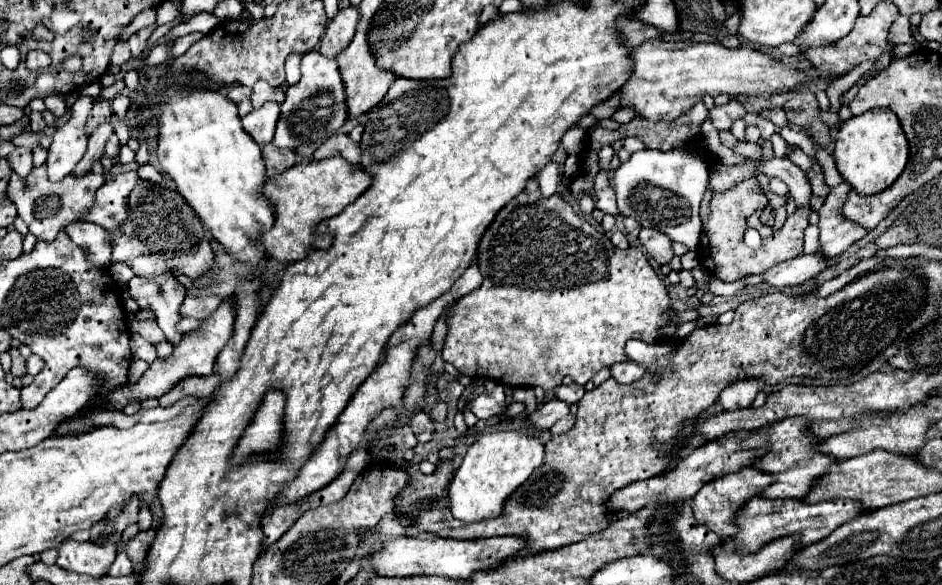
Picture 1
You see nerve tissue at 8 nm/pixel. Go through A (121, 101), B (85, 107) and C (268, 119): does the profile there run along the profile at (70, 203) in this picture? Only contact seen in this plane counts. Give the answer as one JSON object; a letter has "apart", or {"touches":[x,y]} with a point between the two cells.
{"A":"apart","B":{"touches":[51,179]},"C":"apart"}

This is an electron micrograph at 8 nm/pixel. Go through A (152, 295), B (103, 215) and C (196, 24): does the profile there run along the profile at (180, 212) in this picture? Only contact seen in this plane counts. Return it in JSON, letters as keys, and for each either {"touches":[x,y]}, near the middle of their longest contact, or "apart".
{"A":{"touches":[154,277]},"B":{"touches":[128,207]},"C":"apart"}

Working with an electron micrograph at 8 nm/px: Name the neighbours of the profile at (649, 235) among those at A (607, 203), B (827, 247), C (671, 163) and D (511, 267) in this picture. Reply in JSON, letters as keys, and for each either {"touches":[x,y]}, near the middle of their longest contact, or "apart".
{"A":"apart","B":"apart","C":{"touches":[659,231]},"D":{"touches":[644,251]}}

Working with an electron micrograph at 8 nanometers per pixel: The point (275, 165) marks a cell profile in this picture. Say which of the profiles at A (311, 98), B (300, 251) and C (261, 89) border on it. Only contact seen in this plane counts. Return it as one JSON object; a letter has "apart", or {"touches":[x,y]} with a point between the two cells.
{"A":{"touches":[282,148]},"B":{"touches":[283,171]},"C":"apart"}

